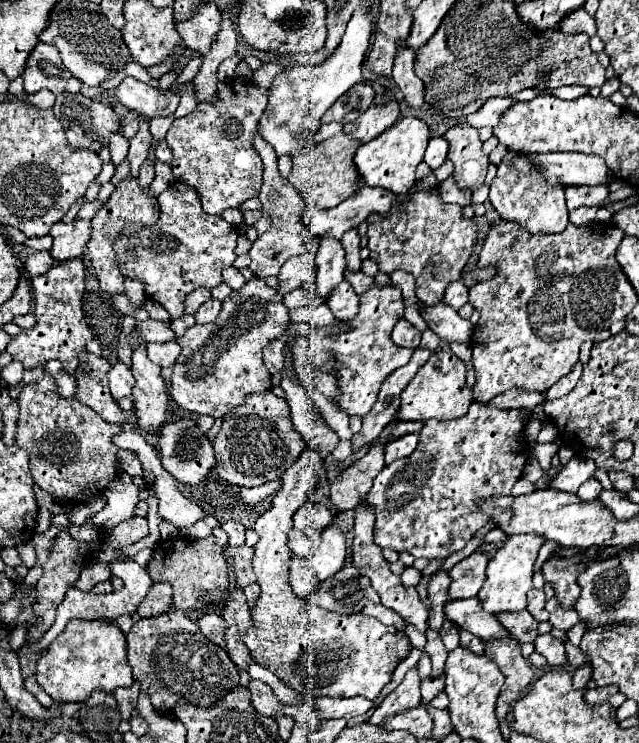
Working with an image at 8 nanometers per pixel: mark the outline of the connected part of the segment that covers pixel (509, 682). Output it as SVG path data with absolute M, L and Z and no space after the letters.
M514 637L488 641L484 655L494 659L506 677L502 691L498 695L498 701L496 701L496 717L504 719L508 717L512 705L526 693L528 685L532 683L534 673L528 661L522 657L520 643Z

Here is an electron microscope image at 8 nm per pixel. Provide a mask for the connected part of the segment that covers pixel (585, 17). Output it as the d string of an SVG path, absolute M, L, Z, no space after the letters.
M576 9L566 19L562 19L562 31L570 33L570 35L586 33L586 35L594 37L596 35L596 23L594 23L594 17L588 15L584 9Z

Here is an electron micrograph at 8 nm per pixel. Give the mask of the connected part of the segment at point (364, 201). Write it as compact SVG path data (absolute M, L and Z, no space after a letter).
M364 185L356 197L342 201L338 207L332 207L332 209L306 207L302 215L302 223L308 225L310 233L314 233L316 237L340 239L348 229L352 229L354 225L360 225L372 211L384 215L390 211L394 203L402 199L406 197L394 195L388 189Z

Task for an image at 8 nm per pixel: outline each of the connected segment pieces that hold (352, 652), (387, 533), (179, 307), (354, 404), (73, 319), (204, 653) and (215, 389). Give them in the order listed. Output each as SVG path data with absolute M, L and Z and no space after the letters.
M304 449L298 461L284 473L282 491L272 499L272 507L254 523L254 531L260 539L254 545L252 563L262 593L250 611L252 625L240 639L256 663L272 671L286 687L298 691L306 699L362 695L376 701L382 689L392 681L398 663L410 655L410 639L396 633L396 629L382 625L374 617L362 613L338 615L320 609L314 603L296 597L288 585L288 565L292 555L286 545L286 533L292 527L292 515L306 501L306 493L316 483L322 467L324 461L318 451Z
M472 403L470 411L462 419L426 421L420 431L416 451L386 465L374 479L374 487L368 493L366 501L374 507L376 515L376 543L398 553L408 551L414 557L426 557L430 561L444 559L462 549L482 527L480 501L484 501L484 497L510 495L510 489L522 477L522 469L530 459L530 445L522 433L524 427L526 419L522 409L496 409L484 403Z
M174 181L166 191L162 191L158 195L158 203L160 203L162 215L154 225L148 225L148 227L136 225L132 233L128 229L120 233L120 239L116 241L116 259L124 277L140 281L148 297L160 303L170 313L172 319L178 319L184 315L184 299L188 293L196 291L198 287L212 289L222 283L222 271L230 267L236 259L234 249L236 249L238 233L236 233L236 227L226 223L222 217L204 213L198 193L192 187L182 185L180 181Z
M374 283L368 291L364 291L364 295L360 295L360 311L352 321L346 321L348 329L340 329L336 325L312 327L308 335L308 363L318 371L336 373L338 395L334 405L350 417L364 417L374 407L384 379L408 363L412 349L394 345L390 337L394 325L402 317L404 301L400 287L394 287L392 283L380 287Z
M80 257L72 261L56 263L48 273L30 277L30 283L34 293L34 315L38 323L30 331L26 329L20 331L20 335L8 343L6 351L12 355L12 359L20 361L26 369L32 369L50 359L58 359L62 361L64 371L74 373L78 367L78 353L82 353L86 343L94 337L82 311L84 263Z
M172 609L152 619L140 619L126 635L126 641L134 679L140 681L142 691L150 695L154 709L162 715L172 713L180 699L210 707L238 685L238 671L228 653L208 641L186 611Z
M258 277L246 281L246 285L240 291L234 291L228 299L224 299L222 311L214 323L194 325L184 333L182 339L178 339L182 353L174 365L174 373L170 379L172 381L170 397L176 401L178 407L182 407L190 413L198 413L198 415L204 413L204 415L210 415L216 419L216 417L224 417L234 407L242 405L246 395L270 391L272 383L270 383L270 373L264 367L262 349L268 341L280 337L284 333L288 321L290 321L288 309L282 303L282 295L278 295L276 289L268 287L264 283L264 279L258 279Z

